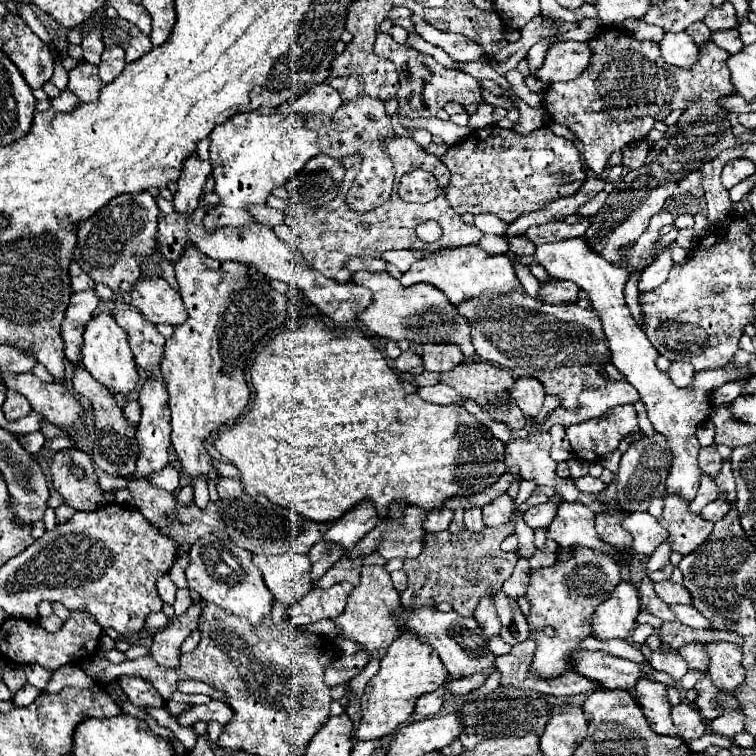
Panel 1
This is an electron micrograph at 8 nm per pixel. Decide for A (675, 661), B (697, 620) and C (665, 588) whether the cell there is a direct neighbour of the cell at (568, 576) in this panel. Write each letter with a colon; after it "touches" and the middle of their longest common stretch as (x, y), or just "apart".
A: apart
B: apart
C: apart

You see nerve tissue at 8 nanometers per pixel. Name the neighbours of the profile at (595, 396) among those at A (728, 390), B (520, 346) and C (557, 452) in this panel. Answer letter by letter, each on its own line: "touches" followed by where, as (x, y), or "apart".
A: apart
B: touches (578, 397)
C: touches (554, 425)

